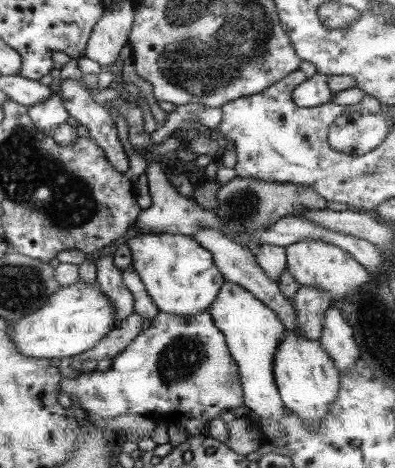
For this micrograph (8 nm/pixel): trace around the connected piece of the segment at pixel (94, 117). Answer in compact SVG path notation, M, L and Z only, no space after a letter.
M66 79L62 80L58 94L68 114L88 129L89 137L104 151L107 161L118 172L128 172L128 156L118 139L116 123L108 109L92 99L93 92L84 89L76 79Z

